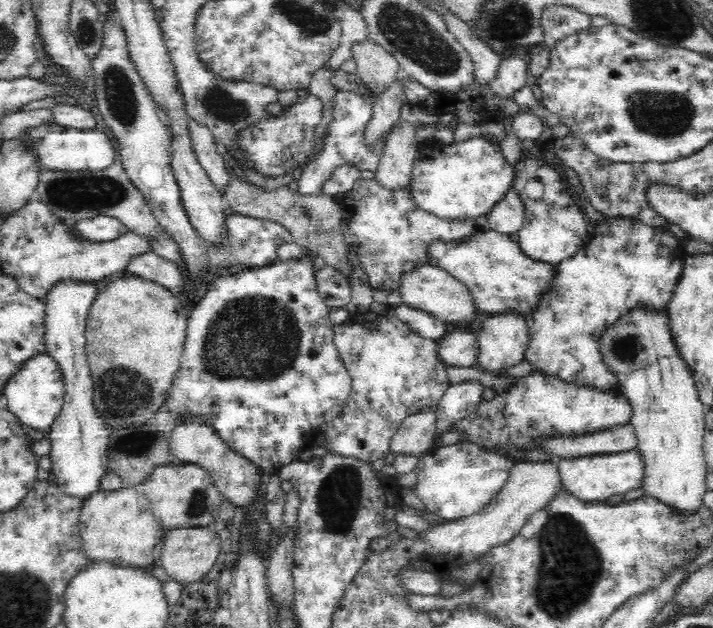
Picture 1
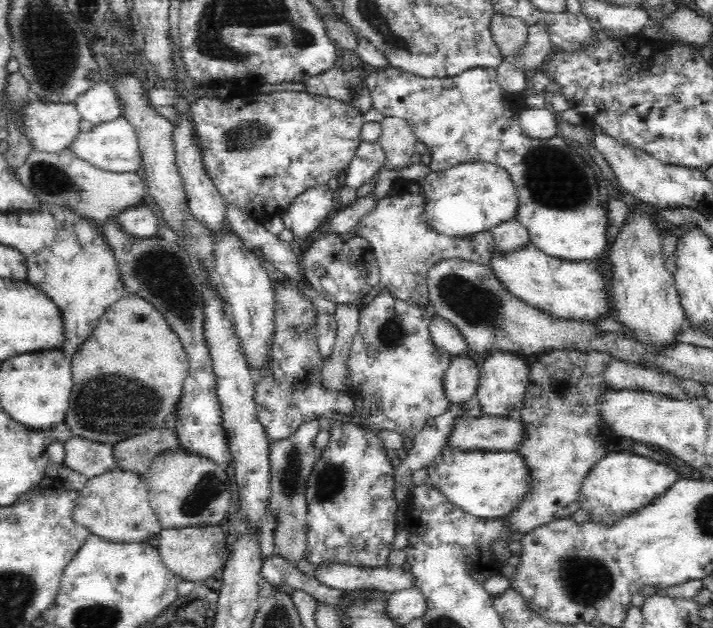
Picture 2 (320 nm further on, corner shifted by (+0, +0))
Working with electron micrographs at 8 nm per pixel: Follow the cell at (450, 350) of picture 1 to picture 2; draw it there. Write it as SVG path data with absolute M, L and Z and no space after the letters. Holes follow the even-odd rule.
M470 354L451 357L444 374L443 388L452 403L466 403L476 393L480 370Z

